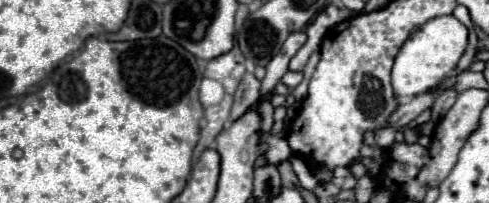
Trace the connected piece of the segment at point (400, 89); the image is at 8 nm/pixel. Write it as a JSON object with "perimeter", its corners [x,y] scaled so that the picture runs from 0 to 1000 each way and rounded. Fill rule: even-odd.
{"perimeter":[[[894,79],[869,108],[861,138],[853,138],[824,236],[816,246],[808,315],[804,315],[804,443],[812,473],[849,473],[861,453],[873,453],[890,433],[898,404],[906,404],[935,325],[939,286],[955,246],[955,177],[959,148],[951,118],[943,118],[930,79]]]}

